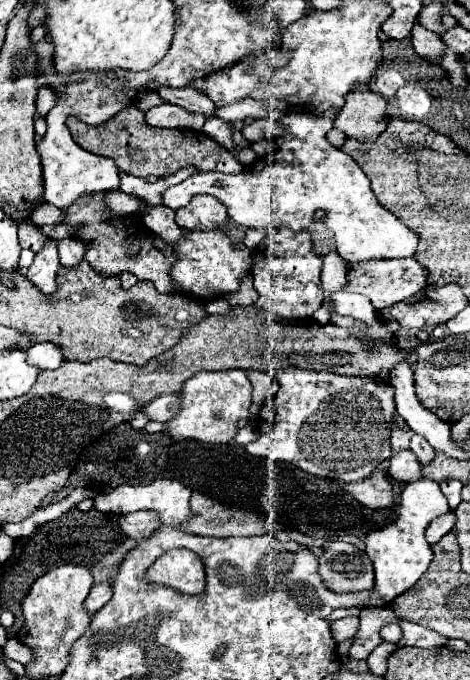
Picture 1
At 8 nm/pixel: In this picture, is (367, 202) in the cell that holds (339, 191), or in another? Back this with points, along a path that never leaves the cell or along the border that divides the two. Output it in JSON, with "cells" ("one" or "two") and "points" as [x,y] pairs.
{"cells":"one","points":[[353,195]]}

